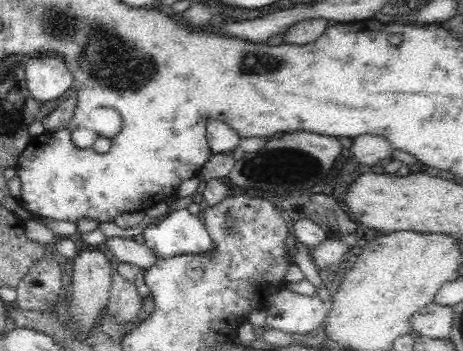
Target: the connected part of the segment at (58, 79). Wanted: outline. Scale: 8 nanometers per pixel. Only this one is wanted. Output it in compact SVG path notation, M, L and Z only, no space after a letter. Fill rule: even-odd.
M58 57L28 58L25 67L27 88L36 101L56 100L73 86L72 72Z

